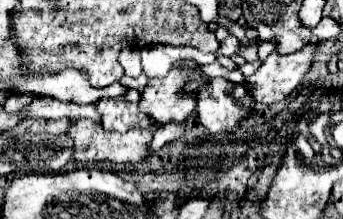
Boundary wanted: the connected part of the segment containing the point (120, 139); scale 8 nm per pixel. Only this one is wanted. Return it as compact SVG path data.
M76 120L76 122L70 122L68 126L68 138L72 140L74 144L74 162L78 162L80 166L86 166L86 168L104 168L106 164L132 164L135 165L140 162L142 156L146 156L150 150L148 150L148 144L152 140L152 132L150 130L144 130L144 128L134 128L134 130L128 130L126 134L118 134L118 132L104 132L98 124L96 128L96 122L92 120Z

